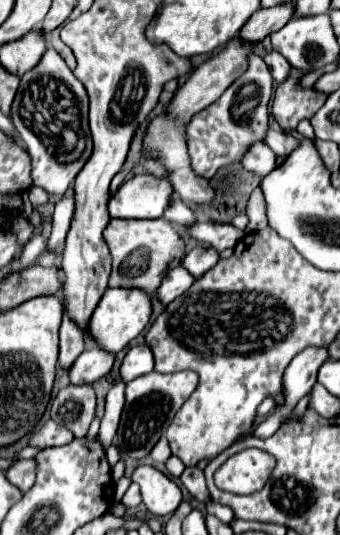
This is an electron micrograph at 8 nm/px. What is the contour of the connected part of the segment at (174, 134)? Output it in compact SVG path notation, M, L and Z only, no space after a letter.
M234 38L232 42L228 42L224 46L222 52L214 54L212 58L208 58L204 64L200 64L190 78L178 86L178 90L174 92L172 102L162 110L162 114L154 116L148 124L146 136L144 136L144 144L142 144L142 156L150 156L154 160L158 160L164 170L166 170L166 178L172 182L176 194L184 200L184 202L192 202L192 204L204 204L204 202L212 202L214 198L214 190L210 188L208 180L198 176L192 168L190 168L190 154L186 148L186 126L190 124L192 116L204 108L208 108L212 102L216 102L222 92L238 78L246 72L248 68L248 54L254 50L254 44L246 44L240 42L238 38Z

